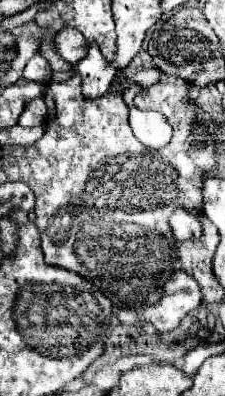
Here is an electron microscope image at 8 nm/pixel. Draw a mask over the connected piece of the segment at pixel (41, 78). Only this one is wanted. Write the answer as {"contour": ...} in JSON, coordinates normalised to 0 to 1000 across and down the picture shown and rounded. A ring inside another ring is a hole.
{"contour":[[[151,136],[107,172],[107,197],[178,212],[213,212],[231,202],[231,172],[213,167],[213,152],[187,136]]]}

